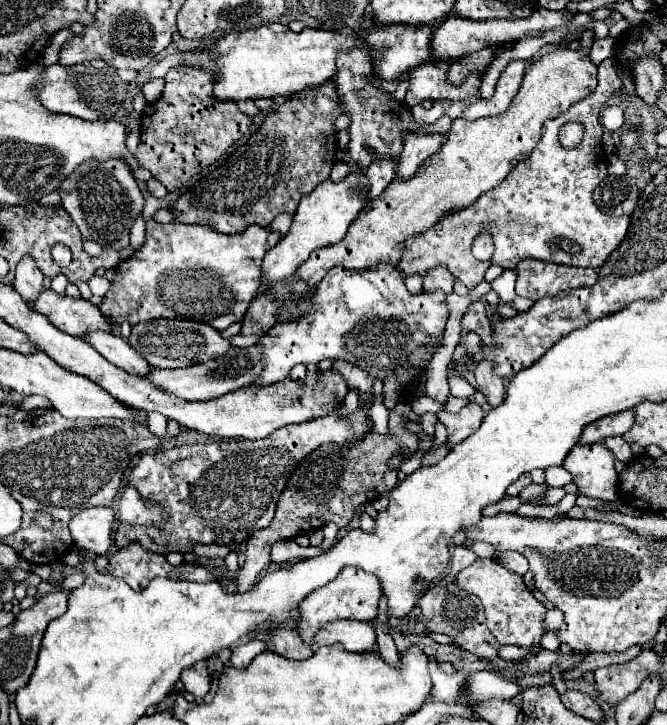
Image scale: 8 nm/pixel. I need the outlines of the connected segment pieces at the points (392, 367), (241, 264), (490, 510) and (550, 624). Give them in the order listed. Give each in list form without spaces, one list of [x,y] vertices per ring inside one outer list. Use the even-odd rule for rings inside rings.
[[[379,264],[375,268],[367,270],[347,270],[341,266],[331,268],[321,284],[317,286],[317,292],[311,300],[311,310],[305,312],[295,322],[287,324],[277,324],[273,326],[267,334],[263,334],[257,342],[259,350],[263,352],[263,372],[255,378],[253,386],[269,386],[275,382],[281,382],[289,378],[289,372],[295,364],[317,364],[321,360],[347,360],[371,376],[387,378],[391,374],[397,374],[397,380],[401,388],[411,386],[411,382],[417,376],[417,368],[407,368],[407,356],[421,344],[425,344],[427,338],[443,338],[445,322],[447,322],[447,304],[445,304],[445,294],[435,292],[435,294],[419,294],[413,296],[405,288],[403,278],[391,264]]]
[[[153,220],[147,222],[145,236],[145,244],[115,268],[111,288],[99,306],[103,316],[107,316],[113,326],[121,326],[123,322],[135,326],[151,318],[187,318],[211,324],[217,330],[225,330],[233,322],[241,322],[261,286],[261,260],[265,252],[269,252],[281,238],[277,232],[259,226],[249,226],[241,234],[227,236],[207,226],[187,226],[177,222],[159,224]]]
[[[507,497],[503,498],[499,502],[489,505],[483,509],[483,516],[494,516],[495,514],[505,512],[512,513],[514,512],[523,502],[517,497]]]
[[[551,608],[551,610],[545,612],[545,618],[543,618],[545,632],[549,632],[549,630],[557,630],[561,624],[563,624],[563,612],[561,612],[559,608]]]

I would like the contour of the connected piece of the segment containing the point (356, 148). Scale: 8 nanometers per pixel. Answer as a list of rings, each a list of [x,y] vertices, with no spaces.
[[[355,44],[351,52],[339,52],[335,84],[339,98],[345,104],[345,114],[351,116],[351,126],[349,126],[351,142],[347,150],[353,162],[357,162],[361,170],[365,170],[377,158],[397,158],[403,148],[403,136],[407,132],[443,132],[443,134],[449,132],[453,120],[447,114],[443,114],[435,124],[417,126],[411,108],[395,100],[389,92],[377,88],[369,74],[371,74],[371,62],[359,44]]]

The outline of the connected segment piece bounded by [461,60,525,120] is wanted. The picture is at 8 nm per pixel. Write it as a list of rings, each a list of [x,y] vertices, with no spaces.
[[[511,60],[499,76],[499,82],[495,86],[495,96],[487,102],[481,100],[481,102],[471,103],[461,112],[461,118],[477,120],[483,116],[495,116],[505,112],[521,86],[523,74],[525,74],[525,60]]]

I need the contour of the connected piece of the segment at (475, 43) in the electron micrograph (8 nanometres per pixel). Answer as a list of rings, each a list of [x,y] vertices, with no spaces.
[[[535,8],[529,18],[521,18],[521,20],[475,22],[475,20],[463,20],[463,18],[449,16],[441,26],[435,28],[435,32],[431,36],[431,56],[437,58],[437,60],[463,58],[463,56],[469,56],[469,54],[485,48],[485,46],[495,46],[495,44],[503,44],[503,42],[517,42],[525,36],[541,36],[545,30],[565,26],[571,18],[573,16],[569,16],[565,10],[551,12],[551,10],[545,10],[545,8]]]

